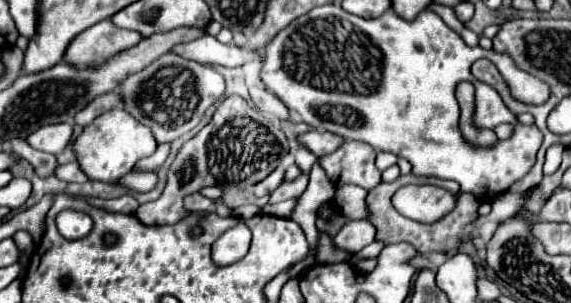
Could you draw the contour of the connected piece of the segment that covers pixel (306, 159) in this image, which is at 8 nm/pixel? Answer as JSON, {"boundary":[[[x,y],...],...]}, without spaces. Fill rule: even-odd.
{"boundary":[[[297,148],[295,152],[293,152],[293,158],[295,158],[295,164],[301,168],[301,172],[303,174],[309,174],[311,172],[311,166],[315,164],[315,156],[311,156],[309,152],[305,152],[305,148]]]}

